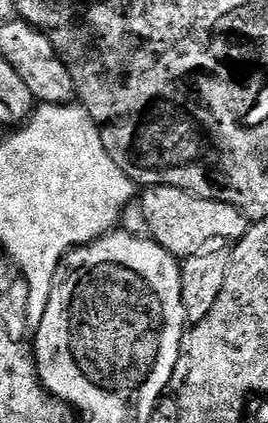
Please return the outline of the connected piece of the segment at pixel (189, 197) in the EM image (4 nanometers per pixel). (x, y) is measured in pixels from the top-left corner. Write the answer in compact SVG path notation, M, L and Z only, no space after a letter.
M148 185L142 190L141 204L150 240L156 241L165 252L176 259L186 259L195 253L202 253L216 243L227 243L223 241L237 242L249 228L247 218L229 207L229 203L201 199L177 187Z

